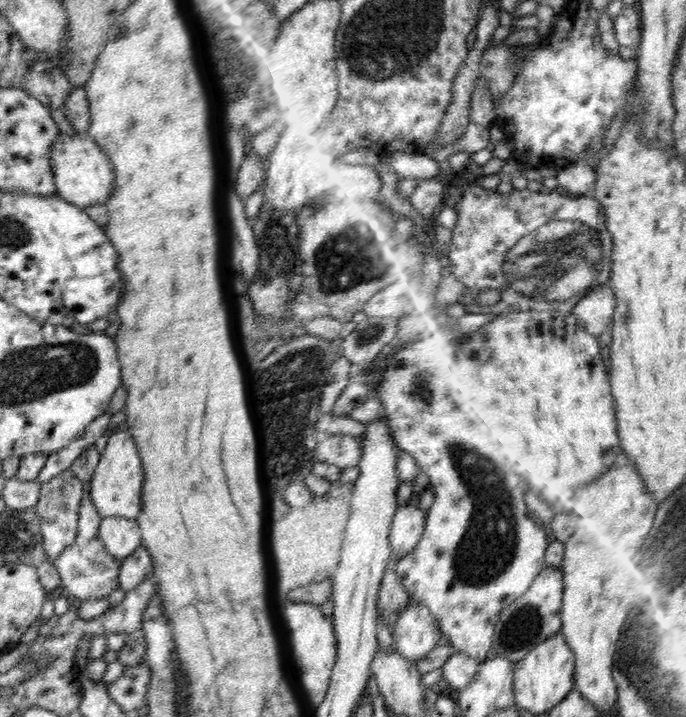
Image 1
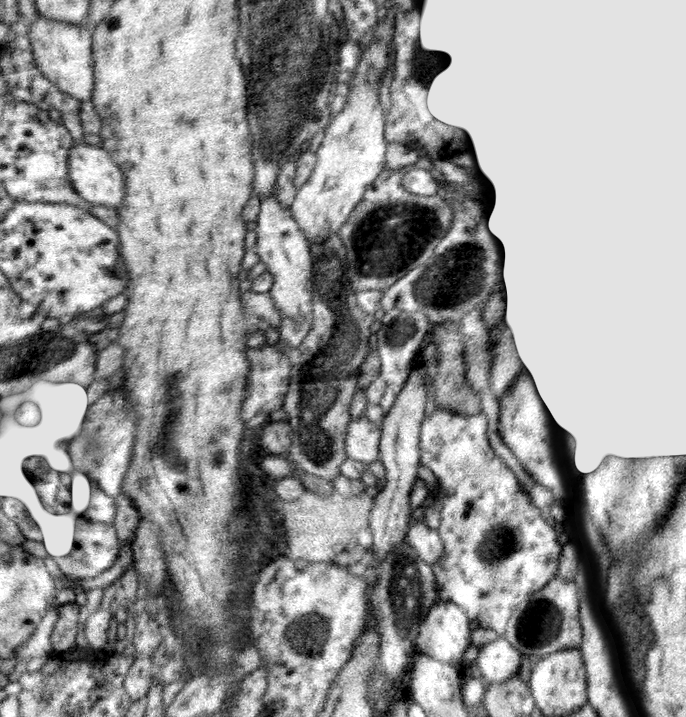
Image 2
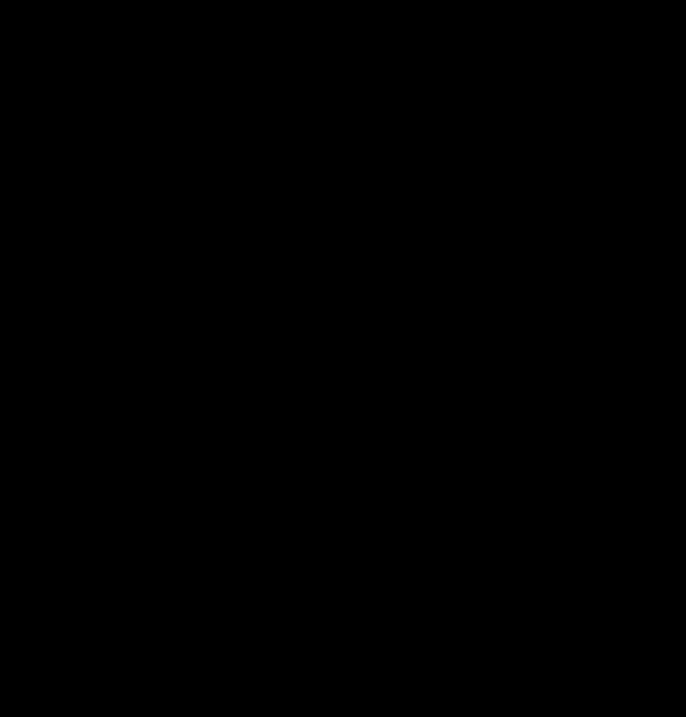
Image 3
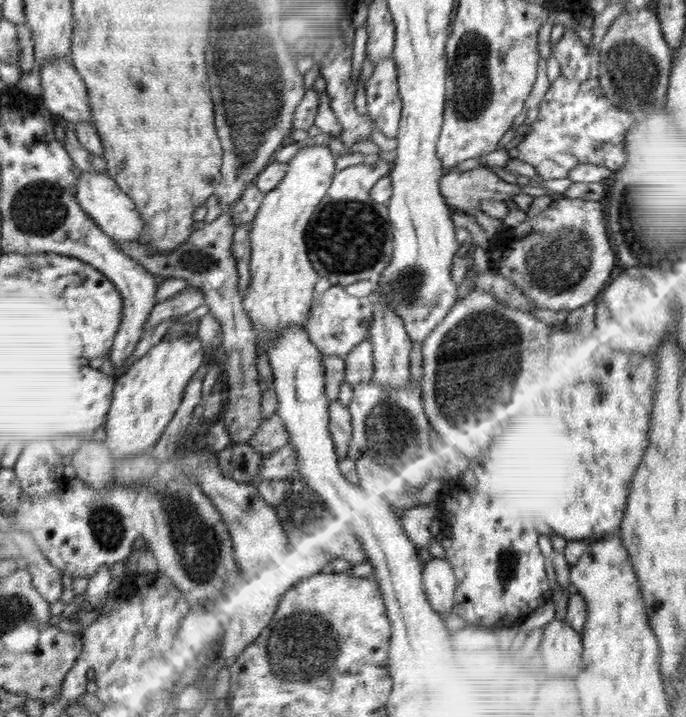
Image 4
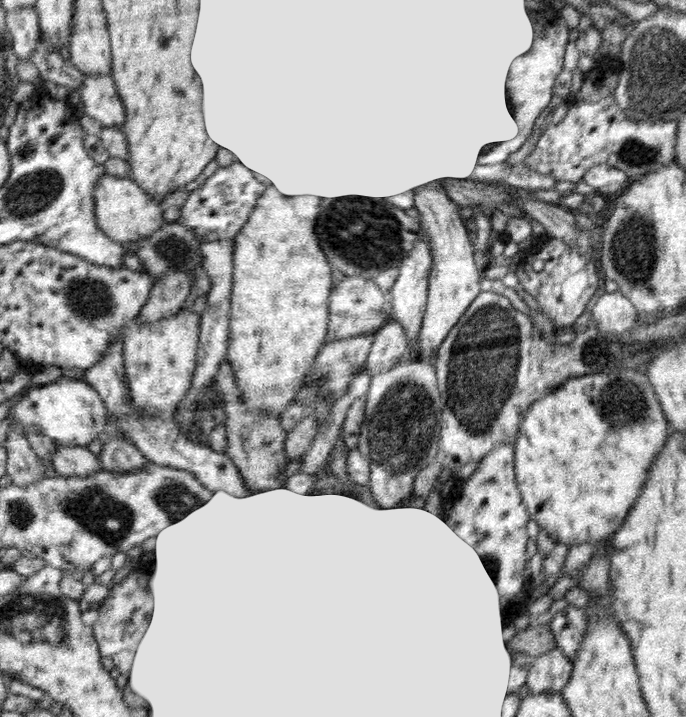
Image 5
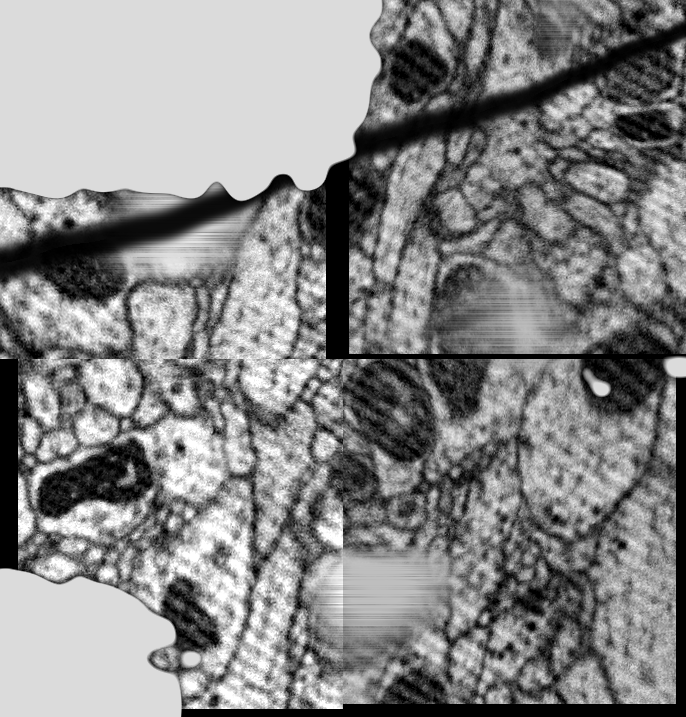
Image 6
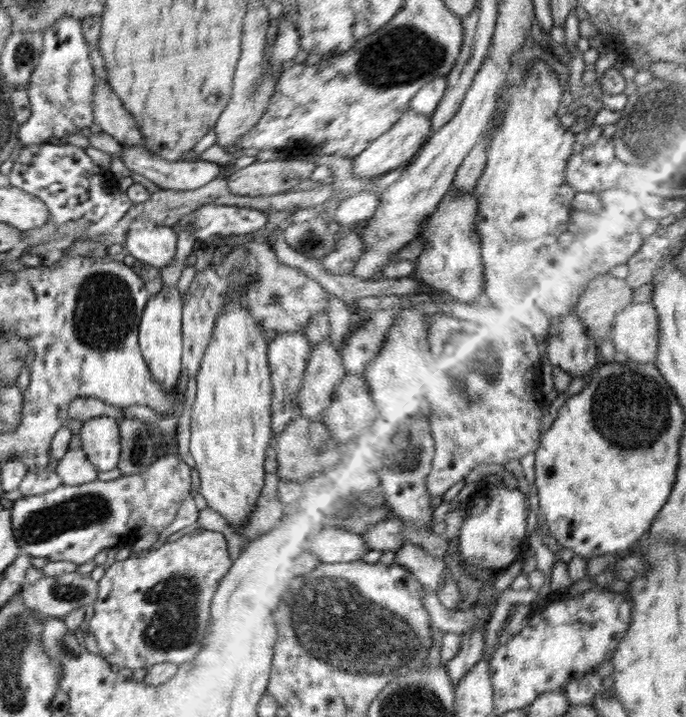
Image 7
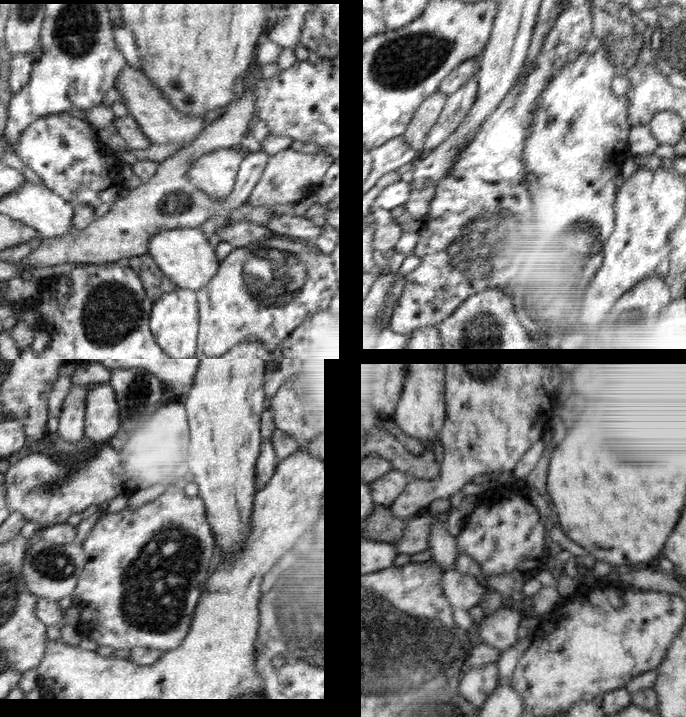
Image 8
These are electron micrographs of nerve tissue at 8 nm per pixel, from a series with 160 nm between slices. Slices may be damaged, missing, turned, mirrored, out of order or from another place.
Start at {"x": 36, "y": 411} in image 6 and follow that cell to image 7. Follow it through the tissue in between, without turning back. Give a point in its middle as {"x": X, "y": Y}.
{"x": 2, "y": 409}

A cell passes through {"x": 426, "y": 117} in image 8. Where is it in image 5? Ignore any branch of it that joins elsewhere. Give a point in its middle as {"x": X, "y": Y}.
{"x": 365, "y": 231}

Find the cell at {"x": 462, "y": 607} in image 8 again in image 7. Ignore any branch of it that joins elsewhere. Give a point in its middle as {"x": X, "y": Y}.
{"x": 430, "y": 572}

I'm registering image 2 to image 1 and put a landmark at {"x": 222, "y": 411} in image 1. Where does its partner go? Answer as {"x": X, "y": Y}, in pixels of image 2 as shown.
{"x": 217, "y": 393}

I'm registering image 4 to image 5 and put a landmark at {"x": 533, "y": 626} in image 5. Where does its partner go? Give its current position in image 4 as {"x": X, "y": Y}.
{"x": 552, "y": 623}

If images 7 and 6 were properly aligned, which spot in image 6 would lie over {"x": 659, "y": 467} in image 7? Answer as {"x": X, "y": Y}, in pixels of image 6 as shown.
{"x": 638, "y": 442}

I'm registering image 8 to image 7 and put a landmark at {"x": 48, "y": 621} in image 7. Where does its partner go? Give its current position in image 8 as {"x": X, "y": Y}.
{"x": 21, "y": 593}

